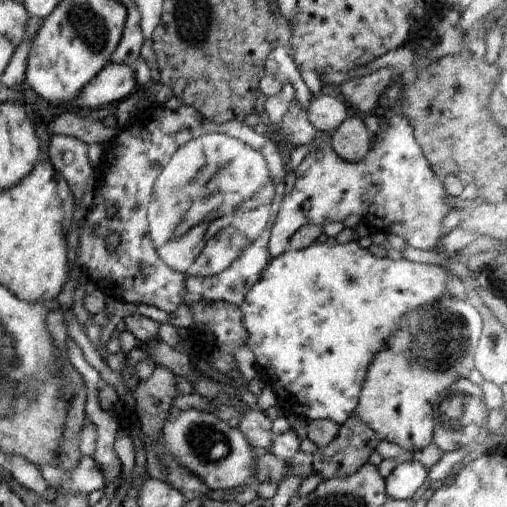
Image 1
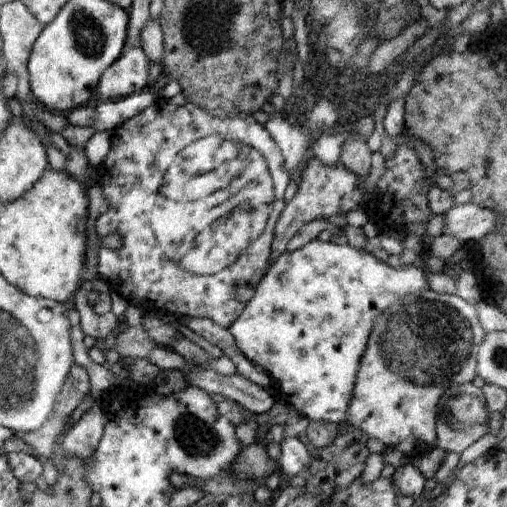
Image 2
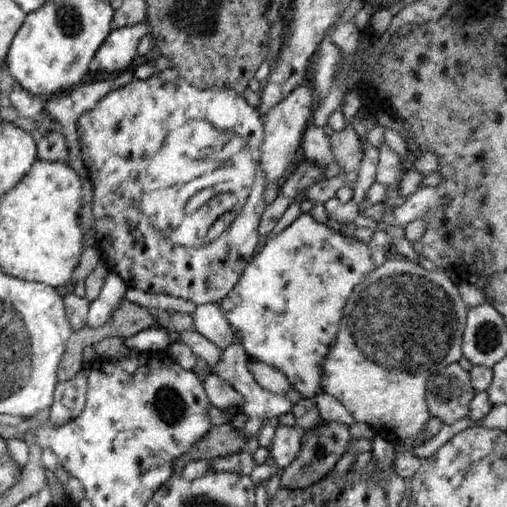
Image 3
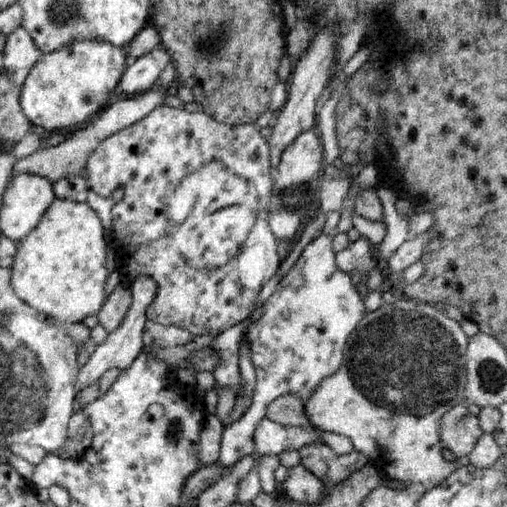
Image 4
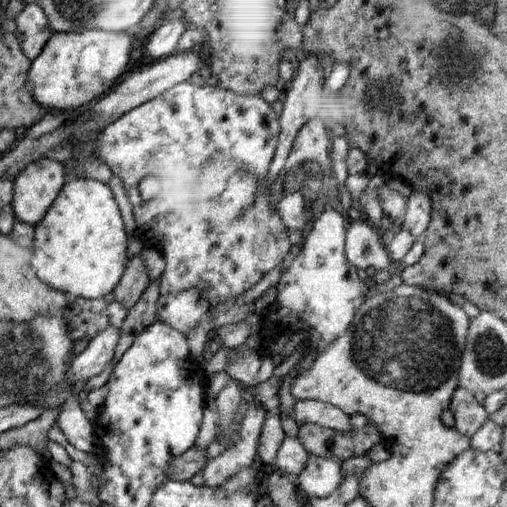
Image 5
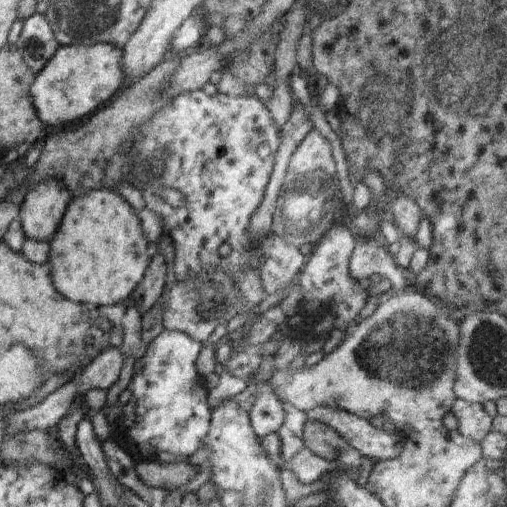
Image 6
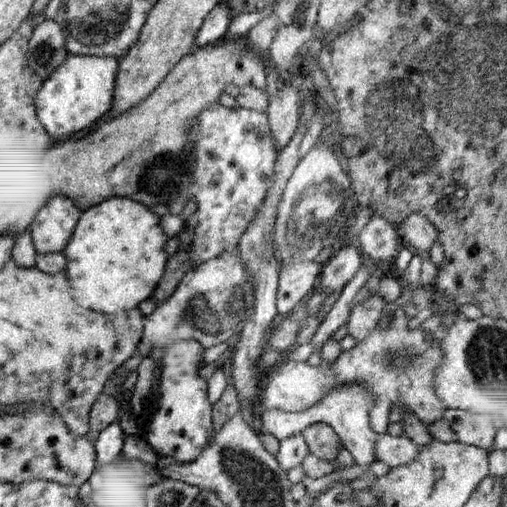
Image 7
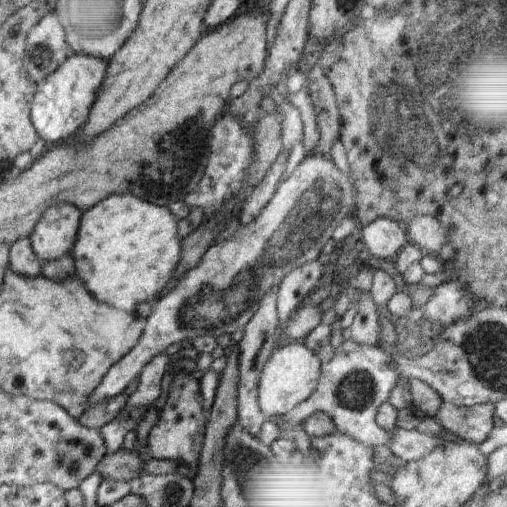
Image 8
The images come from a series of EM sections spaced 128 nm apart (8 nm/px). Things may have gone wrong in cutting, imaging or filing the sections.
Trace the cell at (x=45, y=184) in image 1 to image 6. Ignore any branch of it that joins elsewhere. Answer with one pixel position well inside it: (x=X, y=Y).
(x=98, y=256)

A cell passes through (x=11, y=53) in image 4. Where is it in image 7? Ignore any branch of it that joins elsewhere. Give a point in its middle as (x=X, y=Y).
(x=47, y=50)

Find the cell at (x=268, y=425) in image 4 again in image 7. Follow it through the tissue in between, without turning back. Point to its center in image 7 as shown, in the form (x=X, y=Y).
(x=394, y=451)

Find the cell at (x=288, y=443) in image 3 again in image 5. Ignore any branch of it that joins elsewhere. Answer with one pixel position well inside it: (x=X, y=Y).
(x=321, y=476)

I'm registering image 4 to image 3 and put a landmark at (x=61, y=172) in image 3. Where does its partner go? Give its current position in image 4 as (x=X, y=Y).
(x=71, y=206)

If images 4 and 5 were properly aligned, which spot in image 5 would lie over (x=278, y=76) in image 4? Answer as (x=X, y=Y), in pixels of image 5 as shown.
(x=286, y=54)

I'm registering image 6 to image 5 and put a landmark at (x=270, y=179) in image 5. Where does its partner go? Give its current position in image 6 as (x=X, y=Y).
(x=273, y=185)

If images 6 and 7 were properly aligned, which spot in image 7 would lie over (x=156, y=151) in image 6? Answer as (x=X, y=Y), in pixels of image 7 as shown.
(x=161, y=157)

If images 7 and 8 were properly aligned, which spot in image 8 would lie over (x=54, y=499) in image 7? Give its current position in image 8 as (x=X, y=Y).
(x=52, y=494)

